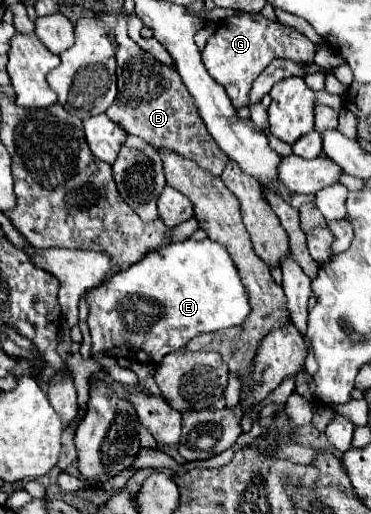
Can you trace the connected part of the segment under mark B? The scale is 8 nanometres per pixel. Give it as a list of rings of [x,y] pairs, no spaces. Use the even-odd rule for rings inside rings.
[[[124,22],[116,26],[116,42],[118,42],[118,96],[116,102],[106,110],[106,116],[122,126],[128,134],[142,136],[156,148],[166,148],[176,152],[196,164],[200,168],[220,176],[228,156],[218,148],[214,138],[206,132],[202,118],[198,116],[196,104],[186,90],[182,78],[178,76],[176,68],[160,64],[150,52],[142,50],[134,40],[128,38],[124,30]]]

